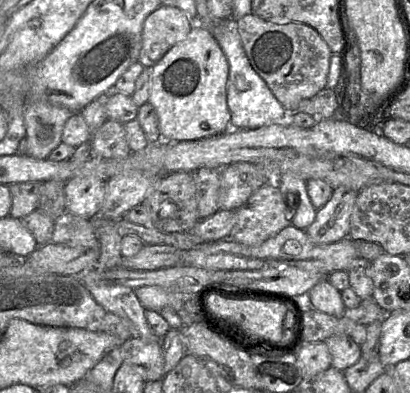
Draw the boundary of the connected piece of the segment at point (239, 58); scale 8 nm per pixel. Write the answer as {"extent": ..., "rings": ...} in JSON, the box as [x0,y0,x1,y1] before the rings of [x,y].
{"extent":[210,18,290,130],"rings":[[[233,18],[225,19],[223,24],[214,27],[210,32],[219,43],[229,64],[227,103],[231,113],[231,128],[254,130],[272,124],[289,124],[287,121],[290,113],[284,109],[251,66],[242,44],[237,21]]]}

